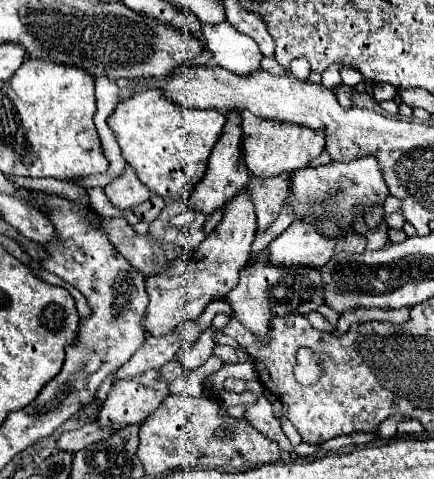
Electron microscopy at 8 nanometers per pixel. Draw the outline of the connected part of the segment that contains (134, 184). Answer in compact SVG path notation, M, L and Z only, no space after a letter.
M127 165L125 173L115 179L111 185L105 187L105 195L109 197L111 205L117 207L123 213L123 219L131 225L135 225L139 219L133 213L133 207L147 201L147 197L151 195L151 191L137 179L135 171Z

